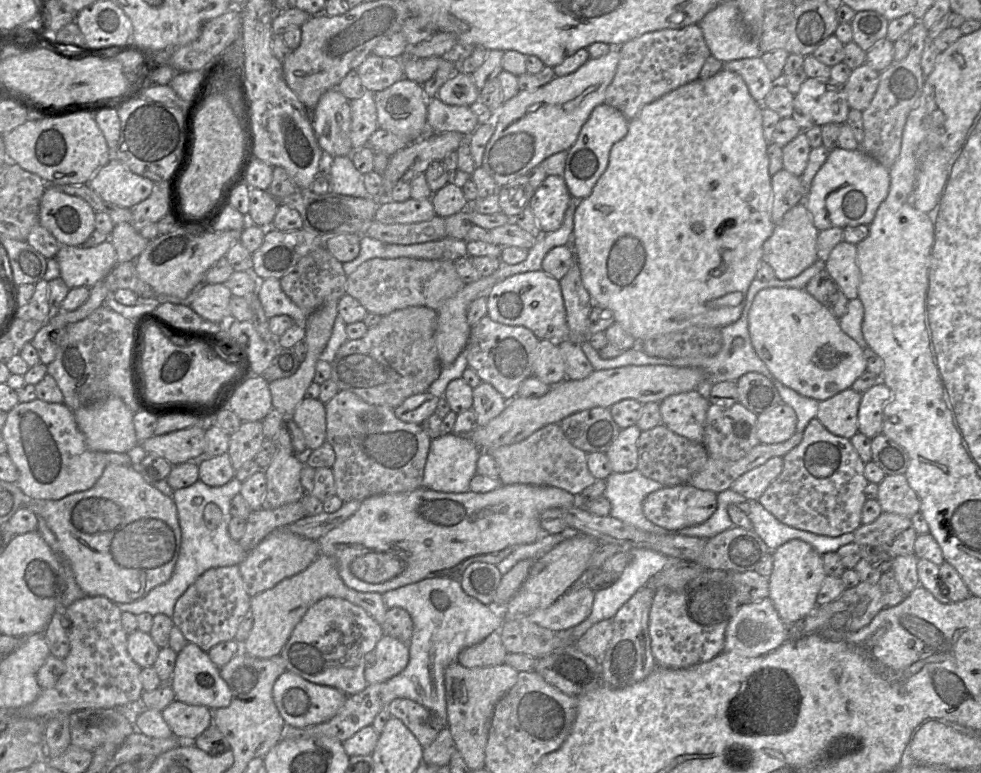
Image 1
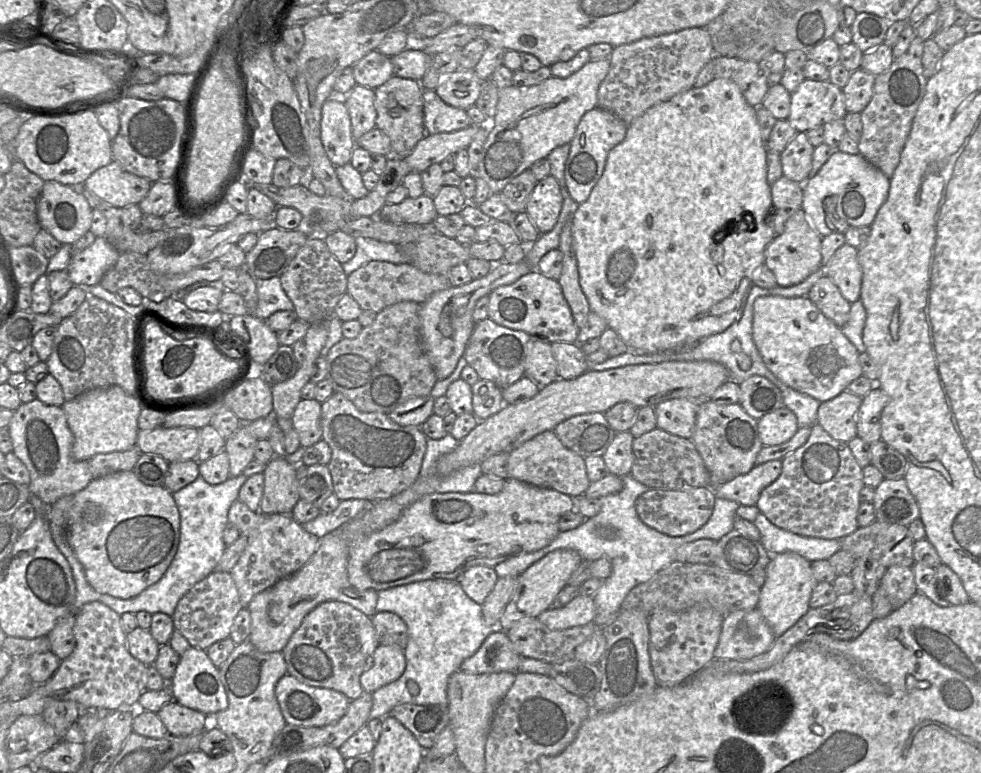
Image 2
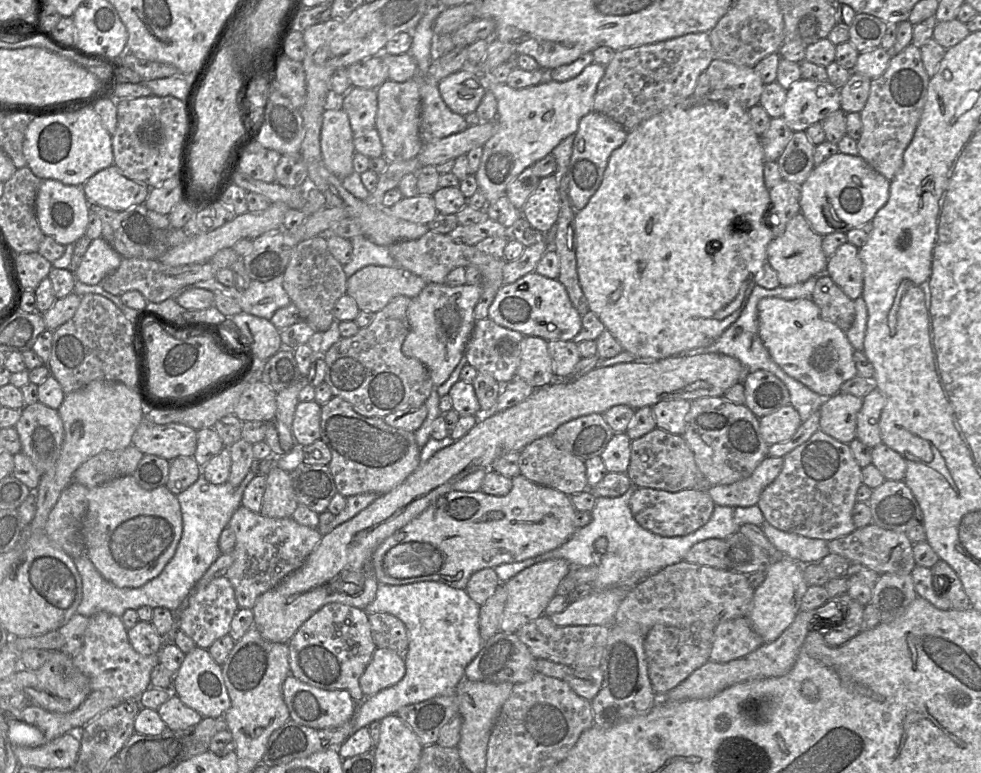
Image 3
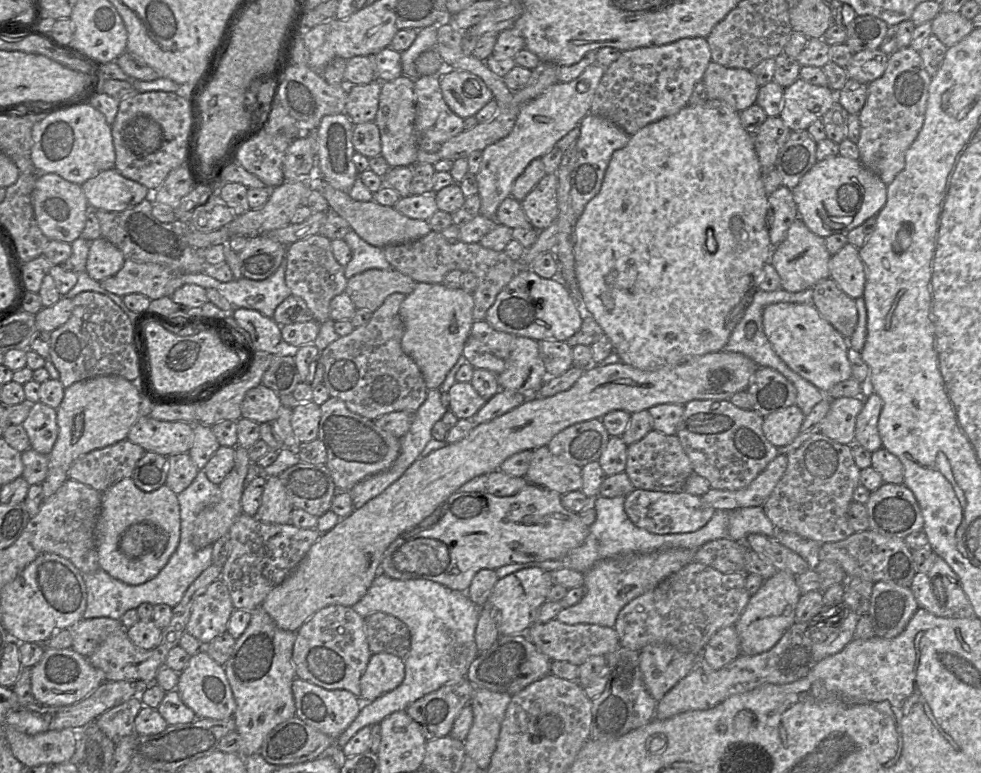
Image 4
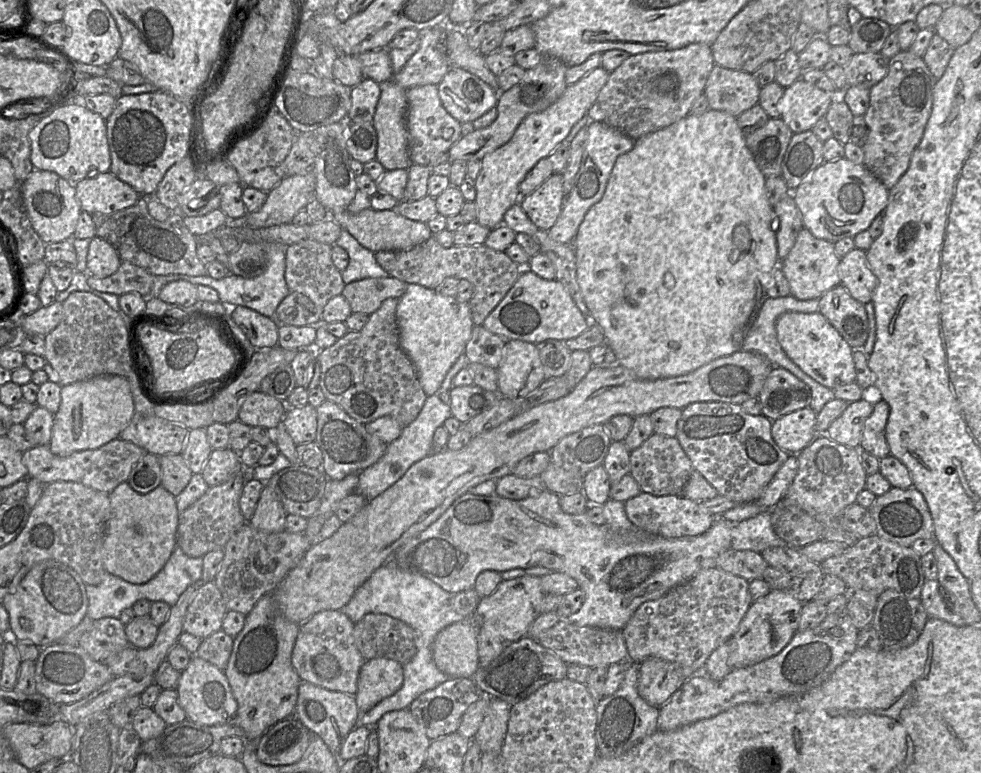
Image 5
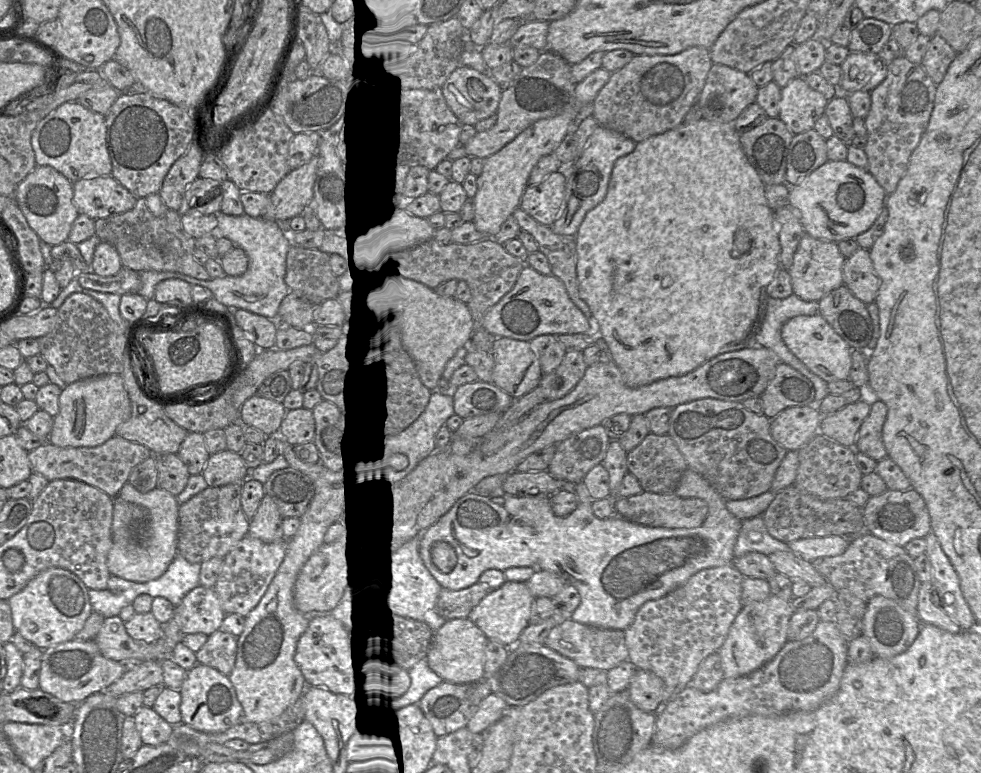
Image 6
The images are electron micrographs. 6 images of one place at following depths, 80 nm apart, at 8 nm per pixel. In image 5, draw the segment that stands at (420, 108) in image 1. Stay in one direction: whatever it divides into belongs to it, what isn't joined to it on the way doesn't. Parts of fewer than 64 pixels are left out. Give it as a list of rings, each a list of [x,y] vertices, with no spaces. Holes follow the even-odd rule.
[[[388,81],[381,85],[381,94],[373,116],[377,131],[376,159],[385,170],[408,169],[408,132],[405,125],[406,89]]]

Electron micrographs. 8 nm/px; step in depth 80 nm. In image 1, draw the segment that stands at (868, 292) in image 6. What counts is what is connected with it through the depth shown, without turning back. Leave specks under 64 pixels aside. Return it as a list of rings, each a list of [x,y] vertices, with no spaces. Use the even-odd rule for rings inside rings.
[[[845,240],[830,252],[825,269],[840,286],[848,300],[858,298],[860,271],[857,263],[857,247]]]

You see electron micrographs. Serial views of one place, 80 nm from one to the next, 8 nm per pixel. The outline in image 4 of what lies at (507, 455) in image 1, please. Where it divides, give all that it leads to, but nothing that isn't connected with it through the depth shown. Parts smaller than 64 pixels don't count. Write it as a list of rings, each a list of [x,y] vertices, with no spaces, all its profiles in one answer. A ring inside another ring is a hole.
[[[548,446],[537,448],[527,474],[529,483],[553,490],[560,495],[582,488],[582,467],[566,462],[552,454]]]

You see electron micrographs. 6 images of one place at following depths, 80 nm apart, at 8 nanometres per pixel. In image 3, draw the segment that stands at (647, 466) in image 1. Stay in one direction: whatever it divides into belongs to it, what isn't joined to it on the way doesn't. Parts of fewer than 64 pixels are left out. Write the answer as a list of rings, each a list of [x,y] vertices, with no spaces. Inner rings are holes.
[[[657,427],[646,435],[632,440],[630,464],[626,474],[638,489],[650,488],[677,493],[689,489],[707,491],[709,487],[682,435],[671,434]]]

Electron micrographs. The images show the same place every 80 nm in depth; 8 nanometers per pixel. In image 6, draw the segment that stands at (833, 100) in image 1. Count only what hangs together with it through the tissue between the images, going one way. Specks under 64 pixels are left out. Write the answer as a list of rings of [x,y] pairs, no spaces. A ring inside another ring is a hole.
[[[798,76],[781,90],[778,118],[797,135],[814,128],[828,102],[823,94],[806,83],[804,77]]]

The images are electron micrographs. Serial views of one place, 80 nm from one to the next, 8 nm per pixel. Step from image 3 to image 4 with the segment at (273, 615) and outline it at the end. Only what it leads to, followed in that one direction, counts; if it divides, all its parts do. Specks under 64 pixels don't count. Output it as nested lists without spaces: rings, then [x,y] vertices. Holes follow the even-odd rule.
[[[730,351],[694,356],[678,365],[651,371],[623,362],[591,364],[568,390],[547,398],[528,396],[524,403],[504,415],[475,424],[462,440],[419,457],[386,490],[340,519],[331,530],[322,533],[297,567],[268,593],[260,606],[279,628],[293,632],[326,606],[352,607],[366,594],[381,571],[384,553],[397,537],[431,515],[466,482],[498,471],[510,456],[547,446],[556,434],[567,427],[602,419],[611,411],[622,410],[633,414],[658,404],[685,405],[692,400],[729,400],[735,393],[747,390],[757,369],[758,366],[749,357]]]

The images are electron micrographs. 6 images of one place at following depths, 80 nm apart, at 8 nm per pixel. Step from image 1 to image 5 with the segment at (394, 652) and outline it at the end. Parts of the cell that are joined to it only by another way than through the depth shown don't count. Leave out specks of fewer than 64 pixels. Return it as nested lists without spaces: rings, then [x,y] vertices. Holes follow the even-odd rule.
[[[385,657],[365,661],[359,672],[355,695],[360,712],[369,711],[393,695],[401,688],[403,680],[403,665],[399,662]]]

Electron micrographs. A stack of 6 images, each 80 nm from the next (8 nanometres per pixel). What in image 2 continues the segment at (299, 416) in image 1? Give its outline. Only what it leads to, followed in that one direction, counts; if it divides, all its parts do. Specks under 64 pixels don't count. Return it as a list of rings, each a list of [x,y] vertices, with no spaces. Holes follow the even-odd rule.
[[[316,399],[300,400],[291,421],[301,447],[310,447],[322,439],[321,403]]]

